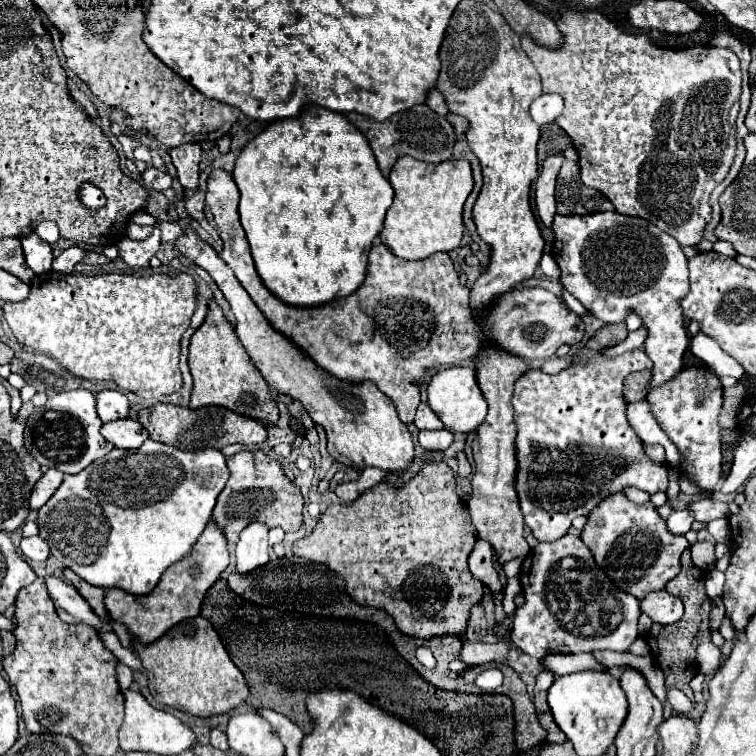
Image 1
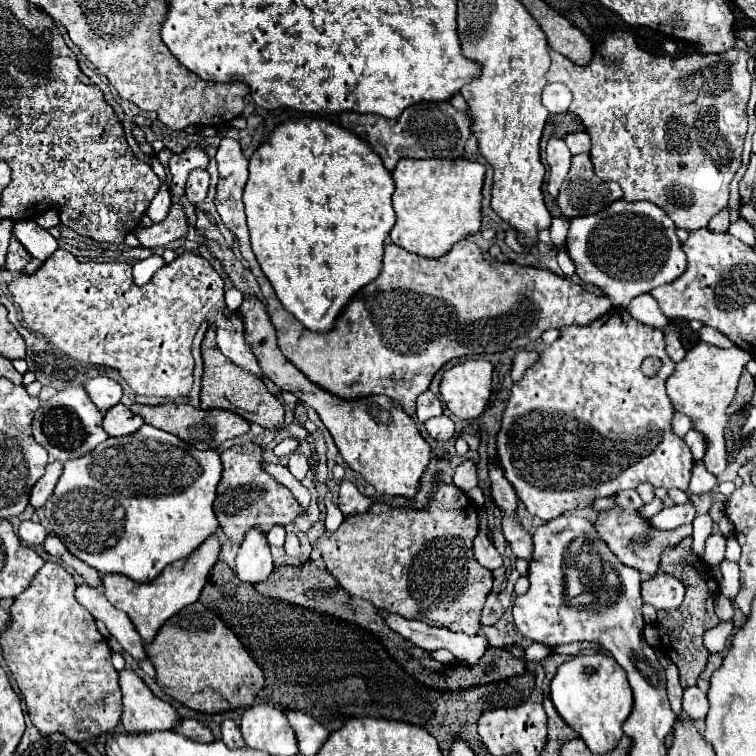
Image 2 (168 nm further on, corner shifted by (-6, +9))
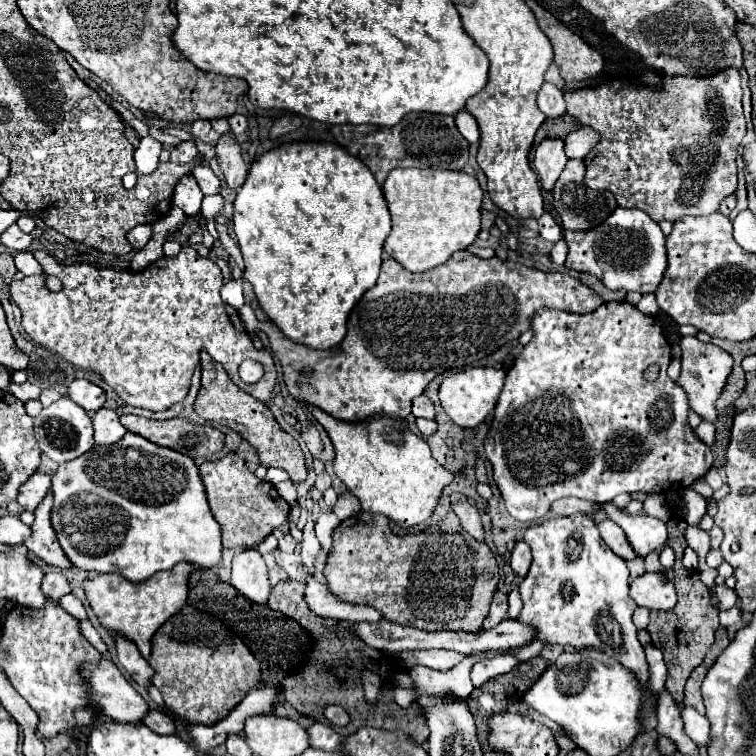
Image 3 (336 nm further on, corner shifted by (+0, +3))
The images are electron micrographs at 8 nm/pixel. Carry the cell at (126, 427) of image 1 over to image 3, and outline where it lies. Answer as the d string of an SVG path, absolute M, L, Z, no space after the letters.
M100 408L94 414L92 422L94 422L94 442L96 444L114 444L126 434L126 428L122 428L118 414L108 408Z

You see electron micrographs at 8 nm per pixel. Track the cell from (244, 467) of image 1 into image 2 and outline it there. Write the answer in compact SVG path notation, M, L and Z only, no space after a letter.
M246 442L242 446L232 446L230 450L220 454L224 472L222 480L218 484L218 494L214 500L214 512L220 522L222 532L228 540L234 544L240 544L246 530L258 526L268 532L276 524L292 524L300 514L304 514L304 508L298 504L298 500L292 496L292 492L278 484L264 468L264 456L262 448L254 442Z

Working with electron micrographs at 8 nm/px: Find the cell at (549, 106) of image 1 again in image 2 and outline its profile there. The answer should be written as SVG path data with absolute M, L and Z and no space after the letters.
M546 84L542 92L542 104L550 114L562 114L572 102L572 92L564 84Z

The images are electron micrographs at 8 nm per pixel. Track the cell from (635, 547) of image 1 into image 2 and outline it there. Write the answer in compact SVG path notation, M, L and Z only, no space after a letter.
M624 490L620 494L616 494L612 500L614 500L614 506L598 514L598 518L594 522L596 532L600 534L600 538L608 544L608 548L614 552L614 556L622 564L626 564L642 574L648 574L650 578L656 576L660 570L662 552L666 548L678 546L692 532L692 526L688 524L688 526L680 526L676 530L656 530L648 518L638 514L638 510L644 506L644 502L640 500L639 494L636 494L636 490Z

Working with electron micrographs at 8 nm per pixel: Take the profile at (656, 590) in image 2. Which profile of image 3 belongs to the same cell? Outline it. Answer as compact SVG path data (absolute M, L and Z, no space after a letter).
M644 572L630 584L630 596L648 610L670 610L676 604L676 590L670 578L660 572Z

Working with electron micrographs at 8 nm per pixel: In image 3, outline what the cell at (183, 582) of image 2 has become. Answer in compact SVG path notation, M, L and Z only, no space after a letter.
M176 564L174 568L166 572L156 572L150 576L150 580L142 584L134 584L118 574L100 574L94 578L86 578L82 582L86 590L86 598L90 602L90 608L98 616L100 624L110 634L120 634L128 640L132 640L140 654L148 660L150 658L150 638L154 632L174 614L178 612L188 598L188 574L192 566L190 564Z

